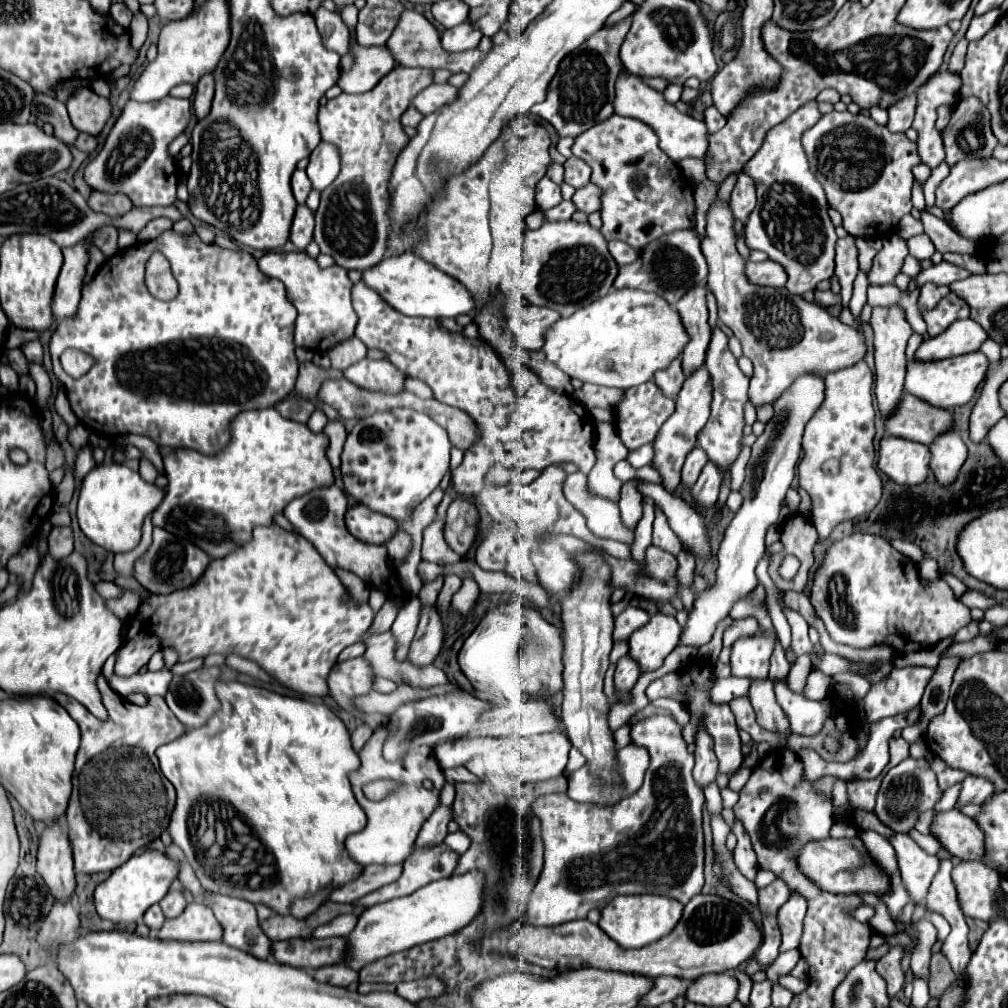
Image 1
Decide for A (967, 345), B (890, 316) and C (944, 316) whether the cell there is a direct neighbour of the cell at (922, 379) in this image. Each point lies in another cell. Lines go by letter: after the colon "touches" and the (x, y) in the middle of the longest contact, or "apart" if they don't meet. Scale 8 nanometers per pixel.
A: touches (945, 357)
B: touches (905, 376)
C: apart

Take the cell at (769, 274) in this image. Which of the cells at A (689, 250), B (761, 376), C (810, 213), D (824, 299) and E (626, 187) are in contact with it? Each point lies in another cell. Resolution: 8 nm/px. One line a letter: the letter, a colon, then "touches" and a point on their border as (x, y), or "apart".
A: apart
B: touches (756, 283)
C: touches (780, 266)
D: apart
E: apart

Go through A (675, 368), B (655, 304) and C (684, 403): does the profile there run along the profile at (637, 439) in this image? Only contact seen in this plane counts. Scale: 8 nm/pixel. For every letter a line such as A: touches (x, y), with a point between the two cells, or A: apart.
A: touches (662, 391)
B: touches (639, 384)
C: touches (665, 421)

